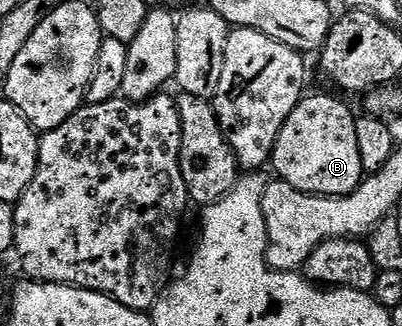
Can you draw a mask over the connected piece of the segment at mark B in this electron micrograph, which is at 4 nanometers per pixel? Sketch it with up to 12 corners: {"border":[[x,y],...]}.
{"border":[[304,96],[277,135],[274,176],[344,197],[364,179],[356,114]]}

